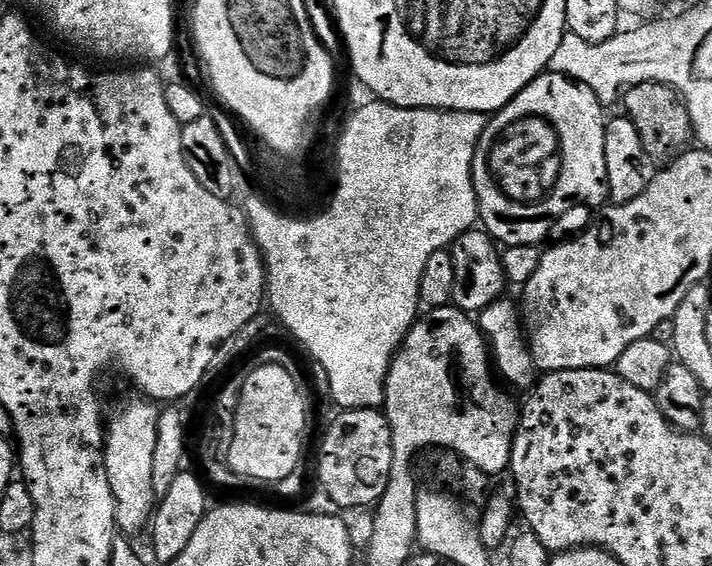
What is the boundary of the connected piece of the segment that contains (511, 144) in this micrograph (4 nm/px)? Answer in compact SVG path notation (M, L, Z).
M548 70L489 119L474 154L472 181L479 223L497 245L509 248L543 245L556 220L562 219L572 207L585 204L588 208L599 209L609 199L604 112L605 105L600 103L594 90Z

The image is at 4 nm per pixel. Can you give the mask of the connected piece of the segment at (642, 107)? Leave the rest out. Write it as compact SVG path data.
M642 82L627 89L622 96L623 115L634 122L644 143L644 155L660 162L671 162L683 156L688 143L693 143L694 133L688 103L680 97L676 89L658 82Z

